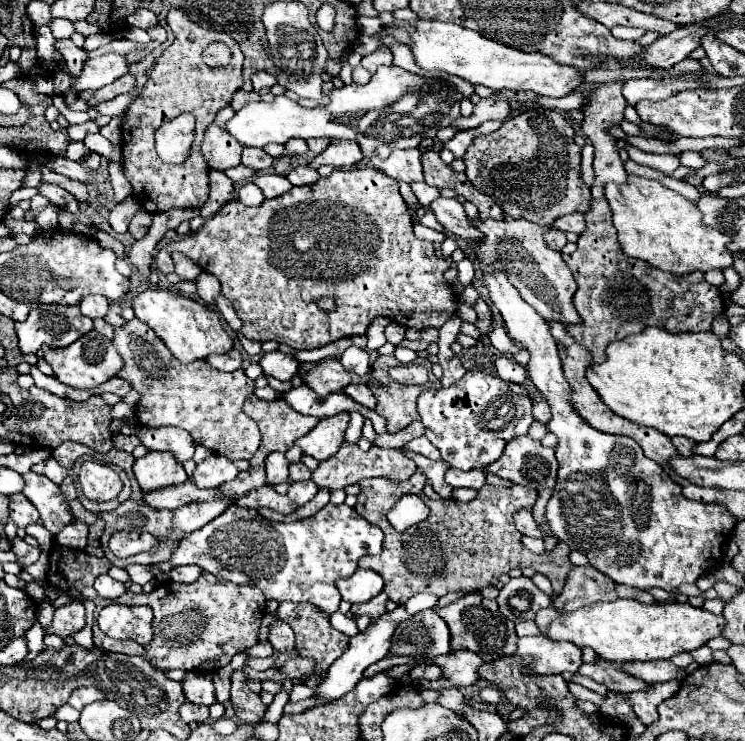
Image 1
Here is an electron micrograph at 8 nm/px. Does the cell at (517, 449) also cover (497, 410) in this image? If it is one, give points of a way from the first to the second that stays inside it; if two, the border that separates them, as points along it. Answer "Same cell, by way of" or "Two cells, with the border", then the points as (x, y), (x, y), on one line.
Two cells, with the border (486, 469), (489, 465), (492, 465), (492, 462), (496, 462), (498, 458), (502, 457), (508, 442), (511, 442), (514, 438), (528, 435)

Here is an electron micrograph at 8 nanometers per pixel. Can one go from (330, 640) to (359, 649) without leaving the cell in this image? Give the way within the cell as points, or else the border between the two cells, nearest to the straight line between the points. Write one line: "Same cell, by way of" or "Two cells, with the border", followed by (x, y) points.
Two cells, with the border (322, 676), (325, 675), (327, 669), (348, 649), (350, 637)

